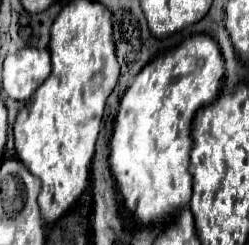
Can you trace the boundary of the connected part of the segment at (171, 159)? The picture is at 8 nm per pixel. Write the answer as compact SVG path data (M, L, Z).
M193 34L169 54L153 58L123 94L109 164L125 208L143 224L173 218L179 208L189 204L191 118L197 108L211 104L219 96L223 74L223 56L215 40L207 34Z

